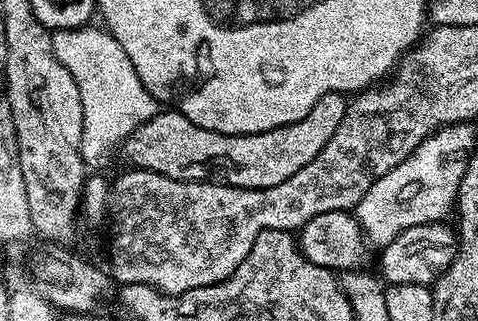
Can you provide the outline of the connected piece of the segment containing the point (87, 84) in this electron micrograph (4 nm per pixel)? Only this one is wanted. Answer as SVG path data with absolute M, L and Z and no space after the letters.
M87 24L75 30L55 30L50 35L52 52L56 52L56 60L72 72L72 80L76 80L76 88L80 88L82 101L82 160L87 167L106 166L114 153L130 135L137 132L152 116L159 113L159 103L147 92L144 84L140 84L140 76L136 76L136 68L132 68L132 60L128 60L128 52L120 48L120 44L110 34L109 29L97 30L94 24Z

